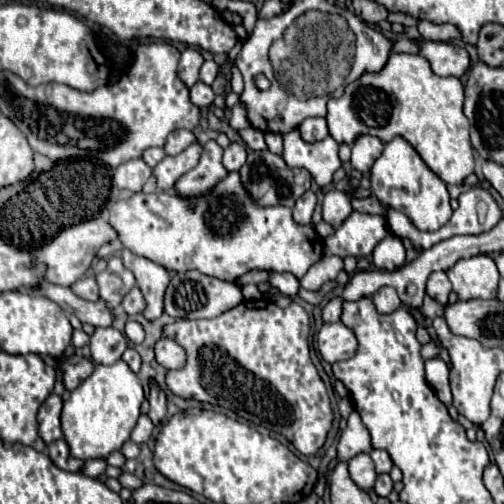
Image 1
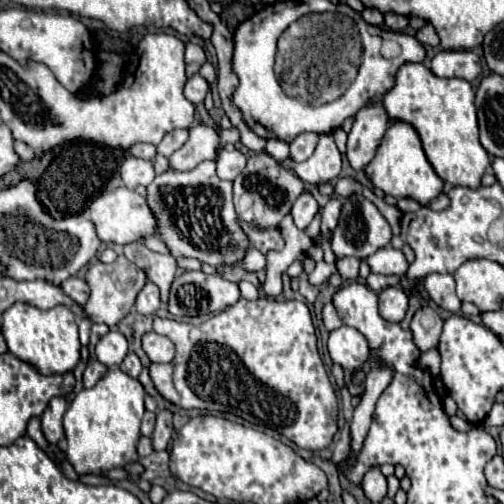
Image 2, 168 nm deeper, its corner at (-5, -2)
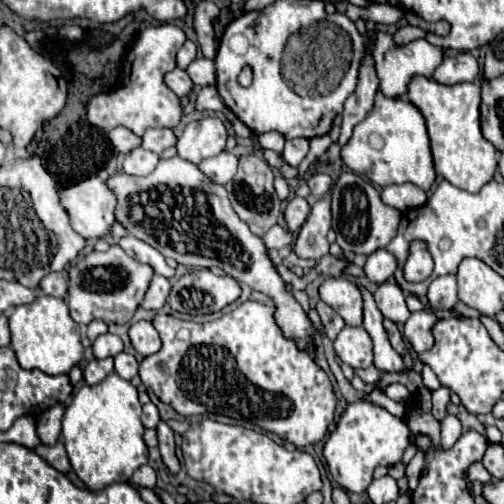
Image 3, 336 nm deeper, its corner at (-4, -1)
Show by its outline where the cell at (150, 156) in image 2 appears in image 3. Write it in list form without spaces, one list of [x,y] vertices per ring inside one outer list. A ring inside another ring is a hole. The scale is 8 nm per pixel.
[[[112,128],[108,132],[108,138],[112,142],[114,152],[122,152],[128,154],[130,150],[140,146],[140,138],[134,132],[128,132],[128,128]]]

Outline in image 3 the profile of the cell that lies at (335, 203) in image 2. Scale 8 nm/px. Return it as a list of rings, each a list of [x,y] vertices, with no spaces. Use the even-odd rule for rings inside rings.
[[[320,198],[312,206],[304,226],[298,232],[298,238],[296,238],[296,244],[294,244],[294,252],[300,258],[318,260],[324,254],[328,254],[326,234],[330,230],[330,220],[332,220],[332,216],[330,216],[330,200]]]

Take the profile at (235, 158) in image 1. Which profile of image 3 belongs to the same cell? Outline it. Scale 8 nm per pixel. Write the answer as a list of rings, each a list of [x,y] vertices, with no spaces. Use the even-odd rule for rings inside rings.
[[[220,152],[218,156],[214,158],[208,158],[208,160],[202,160],[198,164],[198,168],[216,184],[226,184],[232,180],[232,176],[236,174],[236,168],[238,168],[238,158],[230,152]]]

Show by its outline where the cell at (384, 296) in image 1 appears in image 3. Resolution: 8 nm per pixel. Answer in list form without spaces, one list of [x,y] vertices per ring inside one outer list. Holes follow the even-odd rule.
[[[394,282],[380,284],[378,290],[374,292],[374,298],[376,298],[376,304],[378,304],[380,312],[384,314],[384,318],[388,318],[396,324],[404,324],[408,320],[410,310],[406,308],[404,294],[398,284],[394,284]]]

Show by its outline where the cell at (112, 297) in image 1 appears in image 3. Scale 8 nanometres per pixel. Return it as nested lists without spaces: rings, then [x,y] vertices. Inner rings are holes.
[[[118,244],[110,246],[110,250],[106,252],[92,250],[88,256],[80,258],[68,270],[66,298],[70,306],[70,316],[82,326],[90,324],[92,320],[126,324],[132,320],[136,308],[140,306],[152,276],[154,272],[148,264],[140,264],[138,260],[132,260]]]

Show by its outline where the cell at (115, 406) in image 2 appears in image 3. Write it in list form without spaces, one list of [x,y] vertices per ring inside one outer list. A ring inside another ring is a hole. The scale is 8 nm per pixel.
[[[112,372],[96,386],[82,386],[74,394],[62,418],[62,438],[76,476],[98,492],[114,482],[128,482],[136,468],[148,462],[148,446],[144,444],[144,426],[140,426],[142,406],[136,388]]]

